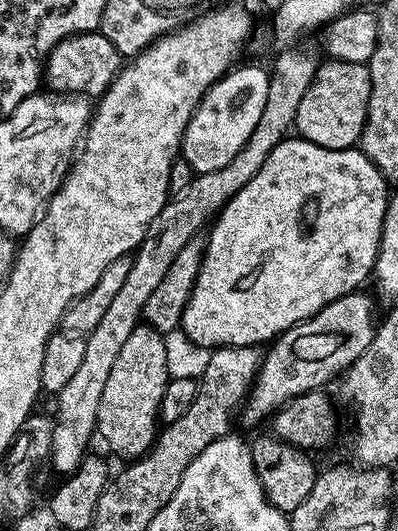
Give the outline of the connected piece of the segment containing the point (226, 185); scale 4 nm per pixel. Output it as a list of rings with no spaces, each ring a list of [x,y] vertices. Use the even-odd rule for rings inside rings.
[[[290,47],[282,49],[276,55],[277,62],[271,65],[269,86],[267,87],[267,104],[263,106],[263,115],[259,115],[259,124],[247,139],[243,151],[227,163],[219,171],[207,171],[194,176],[193,181],[182,193],[170,196],[163,211],[155,215],[151,227],[147,227],[147,235],[141,240],[131,257],[131,271],[127,271],[127,279],[117,294],[115,300],[107,307],[103,319],[85,337],[83,363],[79,363],[75,375],[71,375],[67,387],[55,394],[57,401],[57,417],[53,421],[51,435],[51,465],[61,472],[61,475],[74,473],[79,467],[81,458],[86,456],[89,440],[94,439],[97,427],[96,411],[99,409],[99,399],[102,398],[103,385],[114,366],[115,357],[122,350],[123,343],[130,338],[143,317],[143,310],[151,291],[163,283],[167,271],[171,271],[171,263],[175,263],[175,255],[183,251],[183,247],[193,237],[198,236],[216,218],[221,209],[263,167],[267,155],[280,141],[286,140],[294,128],[299,99],[307,95],[307,87],[311,87],[313,76],[319,68],[319,60],[313,53],[305,49]]]

